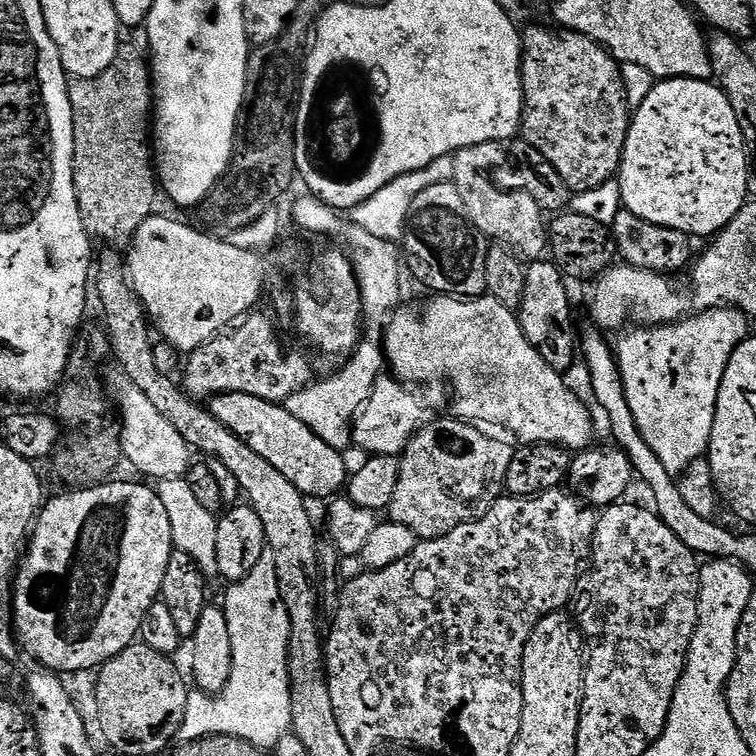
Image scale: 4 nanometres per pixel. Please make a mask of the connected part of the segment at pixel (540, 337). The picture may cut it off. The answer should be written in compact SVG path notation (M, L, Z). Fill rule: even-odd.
M541 258L527 265L526 294L518 319L526 338L542 354L553 370L561 374L578 360L578 331L572 321L572 300L568 297L569 281L551 259Z

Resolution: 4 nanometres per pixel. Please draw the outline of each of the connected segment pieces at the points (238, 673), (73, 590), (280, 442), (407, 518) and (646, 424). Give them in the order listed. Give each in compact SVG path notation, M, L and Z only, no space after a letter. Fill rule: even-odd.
M271 550L265 551L264 557L258 562L258 566L254 566L254 570L250 570L250 574L239 582L233 583L232 588L224 596L222 601L222 607L226 614L226 622L230 626L230 642L232 643L232 649L234 650L234 662L232 663L232 673L230 674L230 682L221 690L221 692L215 694L209 694L201 692L199 690L192 690L188 693L188 701L186 702L186 718L182 722L180 727L179 739L185 740L197 740L203 736L217 736L220 732L230 732L238 736L247 736L248 741L251 744L257 746L263 746L264 743L275 742L281 740L283 736L289 735L290 721L292 719L292 690L288 683L288 643L290 642L290 618L286 614L286 606L280 601L280 587L278 586L278 574L276 573L276 567L274 566L274 554Z
M116 478L111 482L96 484L92 487L77 487L75 490L68 490L65 492L68 492L65 496L56 496L53 500L51 497L51 499L41 507L40 515L30 533L26 551L23 553L22 559L14 573L14 591L12 593L12 622L23 651L25 648L25 650L37 660L35 663L39 665L39 667L46 668L49 672L55 672L57 674L65 674L64 672L88 672L91 668L93 668L93 670L99 669L107 660L114 658L118 654L122 654L122 650L126 650L131 644L137 643L142 622L146 618L150 606L157 603L160 595L160 587L162 586L162 578L166 578L166 566L170 562L170 558L174 551L172 535L170 534L170 514L166 514L166 506L162 506L162 498L155 487L147 488L144 484L131 484L128 480L118 480L118 478Z
M227 392L211 397L210 410L214 418L218 418L226 430L238 434L238 438L242 438L242 442L246 442L254 454L266 458L270 466L275 466L284 477L290 478L290 482L298 486L305 498L327 501L339 497L345 491L350 475L350 467L344 461L345 453L322 442L322 438L318 438L318 434L314 434L306 422L298 422L291 407L258 398L254 394Z
M459 418L436 420L420 429L412 441L407 444L400 456L400 474L394 498L386 510L391 523L410 526L421 540L437 540L439 536L450 534L463 524L481 520L496 501L505 495L506 470L514 451L513 445L503 444L500 440L491 440L475 423L465 422Z
M709 308L685 315L683 320L675 324L636 326L633 332L625 331L624 341L615 345L614 351L620 362L626 390L626 402L630 402L630 414L634 414L634 422L642 438L646 438L650 450L658 454L662 466L666 466L666 470L670 470L674 477L680 478L692 462L708 451L718 406L718 390L734 350L750 335L748 324L749 317L739 308Z

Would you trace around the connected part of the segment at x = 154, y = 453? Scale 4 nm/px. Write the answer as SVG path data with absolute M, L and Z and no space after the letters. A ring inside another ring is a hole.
M127 382L121 383L122 386L117 390L116 396L120 399L119 415L122 417L122 427L120 429L120 447L125 461L128 460L144 476L153 476L156 482L161 480L179 480L187 477L189 468L194 463L193 449L189 448L186 438L174 430L158 414L154 407L154 402L138 390L138 386Z

